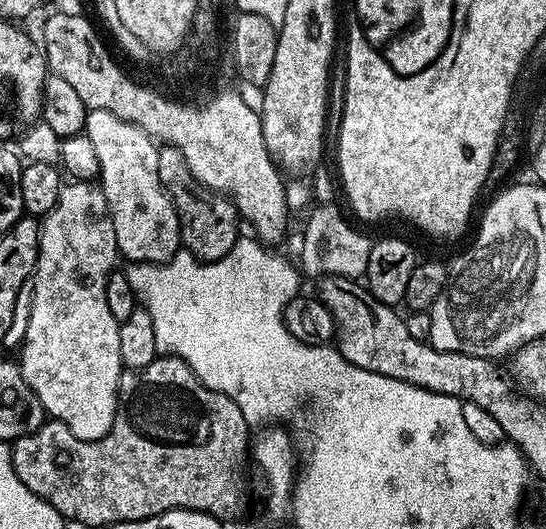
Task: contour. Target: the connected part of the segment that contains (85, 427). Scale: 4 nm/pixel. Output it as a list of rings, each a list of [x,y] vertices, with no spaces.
[[[72,181],[69,184],[69,187],[68,184],[61,186],[58,193],[58,205],[54,205],[54,209],[50,209],[50,213],[43,216],[40,223],[38,261],[36,262],[36,268],[32,271],[30,290],[26,295],[26,303],[28,299],[28,320],[24,323],[24,348],[20,351],[18,366],[32,394],[38,397],[38,401],[44,407],[45,412],[55,422],[60,423],[66,429],[70,429],[70,433],[74,433],[74,437],[78,437],[82,441],[98,441],[102,437],[106,437],[106,433],[110,433],[110,425],[114,425],[116,398],[120,392],[122,364],[118,353],[118,333],[121,324],[114,317],[114,313],[110,313],[110,305],[106,305],[106,281],[117,266],[118,252],[116,250],[116,238],[114,237],[114,221],[110,221],[110,209],[106,205],[104,190],[92,181]]]

